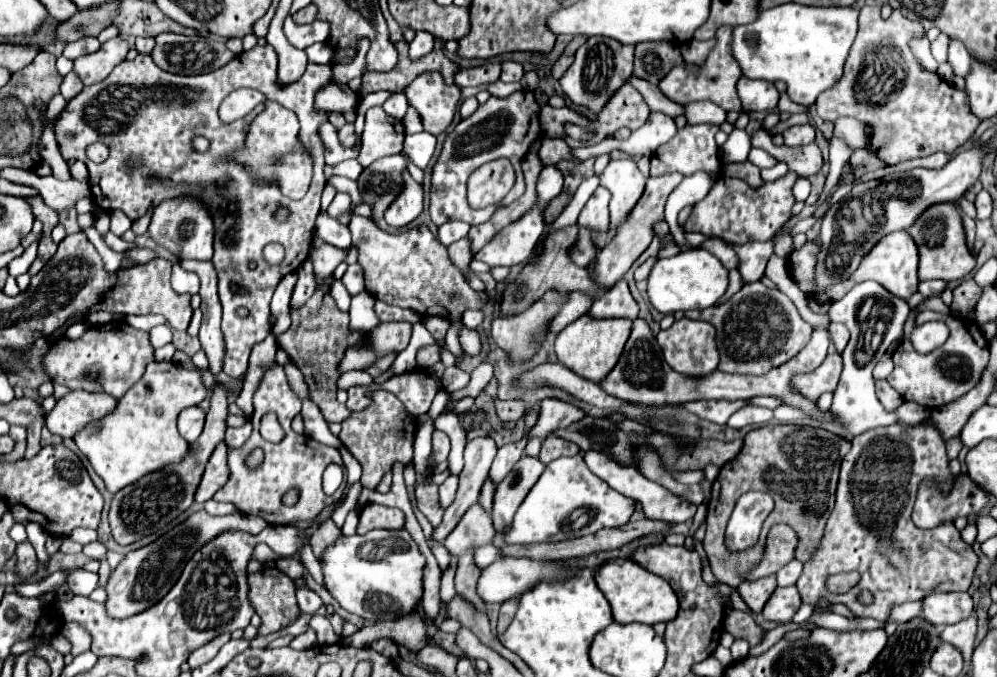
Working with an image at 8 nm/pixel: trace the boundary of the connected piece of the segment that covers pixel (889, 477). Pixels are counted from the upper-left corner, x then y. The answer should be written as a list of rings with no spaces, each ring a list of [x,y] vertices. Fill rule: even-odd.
[[[889,425],[853,437],[853,447],[843,457],[841,463],[837,501],[827,521],[821,547],[817,549],[815,557],[809,563],[805,563],[803,575],[797,581],[801,601],[809,605],[817,605],[821,599],[827,599],[829,603],[841,601],[857,617],[873,617],[877,621],[887,621],[893,605],[901,605],[905,601],[917,601],[935,591],[967,591],[979,563],[979,557],[973,551],[973,547],[961,539],[953,523],[943,523],[935,529],[919,529],[911,521],[911,511],[921,479],[935,475],[943,487],[947,489],[951,487],[951,471],[947,463],[949,457],[945,449],[945,439],[941,439],[941,433],[933,427],[903,429],[899,425]],[[847,569],[857,571],[861,575],[861,581],[845,595],[829,593],[825,589],[825,577],[831,573],[845,573]],[[865,589],[875,595],[875,601],[869,607],[857,603],[857,595]]]

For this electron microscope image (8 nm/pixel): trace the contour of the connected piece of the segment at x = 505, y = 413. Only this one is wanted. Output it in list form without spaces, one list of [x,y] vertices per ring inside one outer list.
[[[497,401],[497,415],[503,421],[517,421],[517,417],[523,413],[521,403],[517,401]]]

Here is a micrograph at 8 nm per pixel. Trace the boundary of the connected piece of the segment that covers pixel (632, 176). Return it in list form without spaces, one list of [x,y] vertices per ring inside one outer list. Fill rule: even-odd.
[[[619,159],[619,161],[609,161],[605,171],[599,175],[601,185],[611,191],[611,223],[607,231],[591,231],[591,241],[597,251],[605,247],[613,235],[617,235],[617,227],[625,223],[629,217],[629,211],[637,205],[645,191],[645,177],[637,169],[637,163],[633,159]]]

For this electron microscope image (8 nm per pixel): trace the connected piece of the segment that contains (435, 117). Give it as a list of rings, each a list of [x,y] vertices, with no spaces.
[[[437,71],[419,75],[403,93],[409,105],[417,109],[425,131],[433,135],[441,135],[453,123],[461,103],[461,89],[443,83]]]

